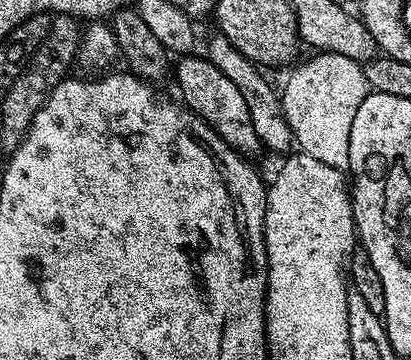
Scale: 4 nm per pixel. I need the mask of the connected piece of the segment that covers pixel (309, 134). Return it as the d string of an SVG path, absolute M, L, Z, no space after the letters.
M319 52L313 57L293 71L281 88L282 110L300 151L344 171L348 166L353 119L371 89L360 63L339 53Z

